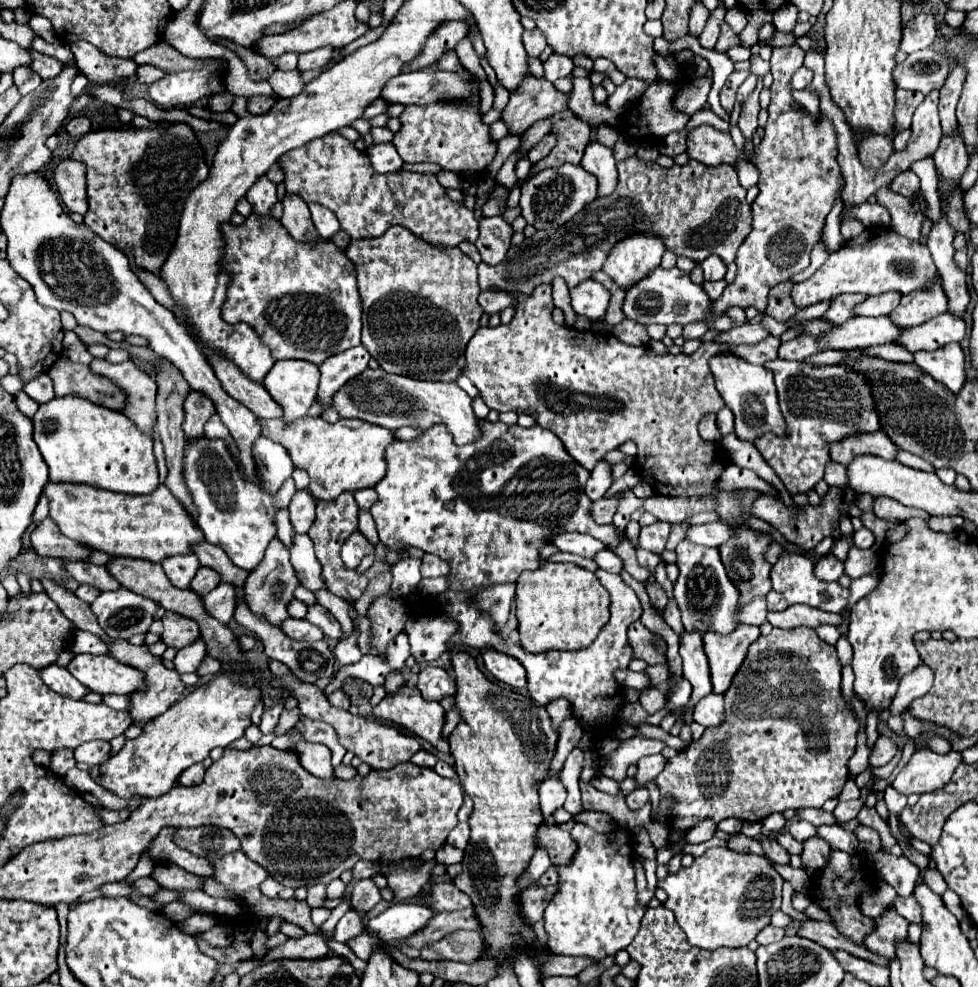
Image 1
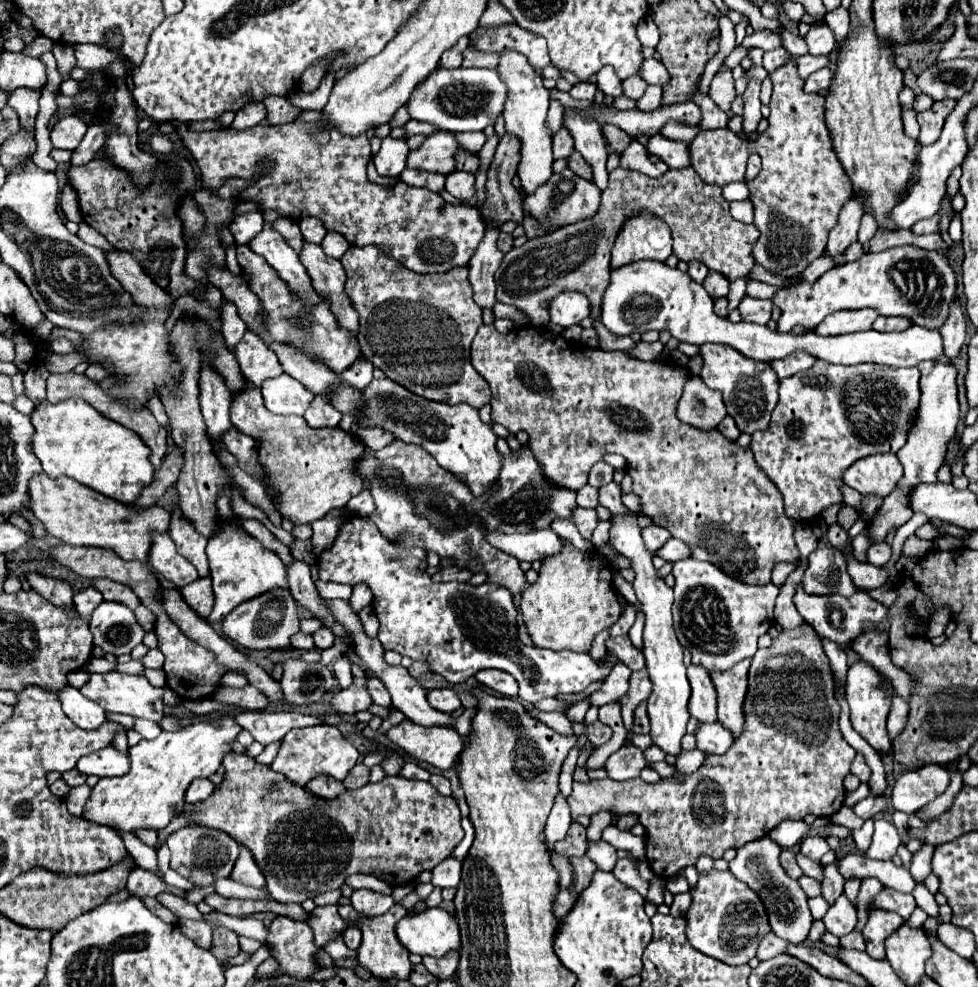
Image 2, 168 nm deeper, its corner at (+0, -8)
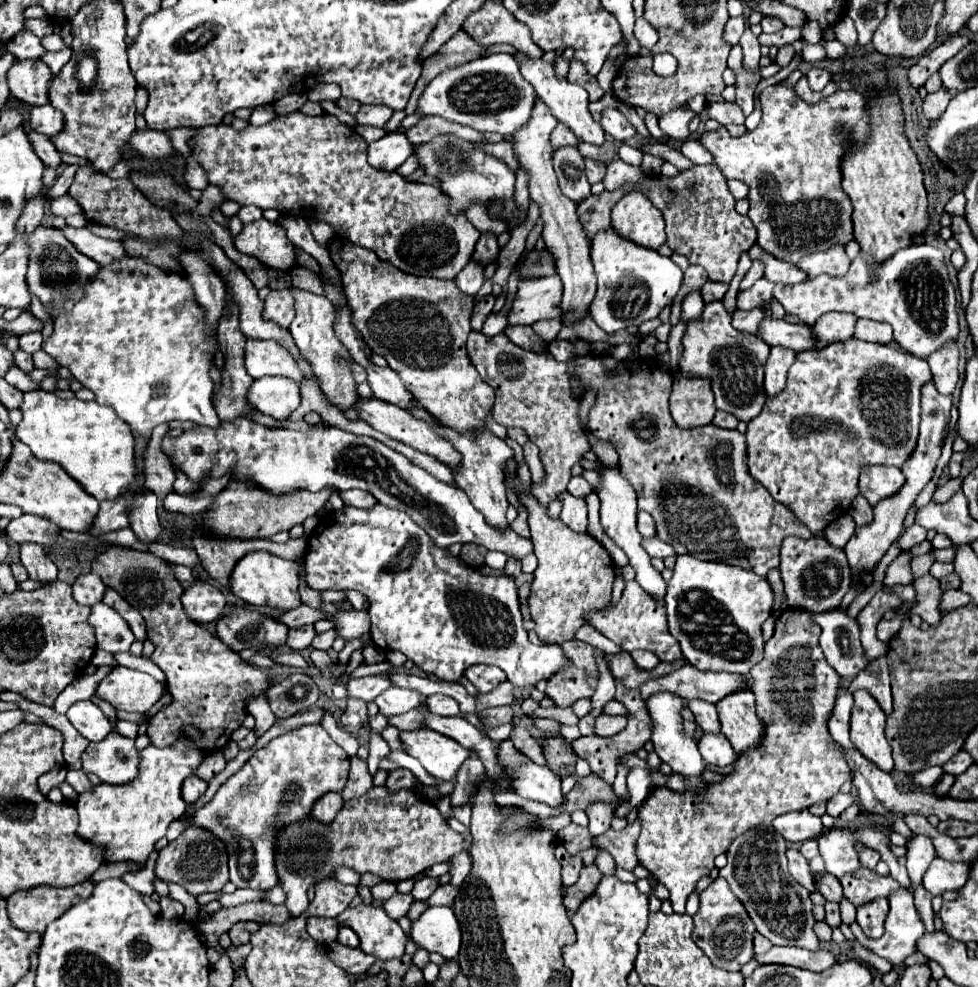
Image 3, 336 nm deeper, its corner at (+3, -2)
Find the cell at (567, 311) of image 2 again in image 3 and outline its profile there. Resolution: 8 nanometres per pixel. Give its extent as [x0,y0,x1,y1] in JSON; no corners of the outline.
[508,275,562,325]

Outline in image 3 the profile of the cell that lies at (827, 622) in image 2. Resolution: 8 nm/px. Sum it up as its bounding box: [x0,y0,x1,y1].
[812,609,870,681]

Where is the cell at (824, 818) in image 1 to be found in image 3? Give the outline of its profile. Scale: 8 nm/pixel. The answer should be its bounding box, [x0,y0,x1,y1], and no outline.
[858,847,880,869]

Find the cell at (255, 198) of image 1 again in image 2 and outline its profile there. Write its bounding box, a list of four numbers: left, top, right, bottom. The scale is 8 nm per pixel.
[249,223,319,305]

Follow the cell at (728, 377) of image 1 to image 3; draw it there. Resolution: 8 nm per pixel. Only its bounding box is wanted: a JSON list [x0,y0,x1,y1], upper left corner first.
[678,301,770,423]

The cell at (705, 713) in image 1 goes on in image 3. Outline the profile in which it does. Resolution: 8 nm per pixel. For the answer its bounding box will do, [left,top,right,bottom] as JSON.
[698,733,736,767]

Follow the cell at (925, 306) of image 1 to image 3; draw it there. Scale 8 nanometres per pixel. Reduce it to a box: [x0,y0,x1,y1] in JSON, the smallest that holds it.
[854,319,892,345]

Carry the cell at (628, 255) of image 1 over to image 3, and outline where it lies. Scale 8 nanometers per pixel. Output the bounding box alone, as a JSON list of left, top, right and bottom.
[612,191,666,249]

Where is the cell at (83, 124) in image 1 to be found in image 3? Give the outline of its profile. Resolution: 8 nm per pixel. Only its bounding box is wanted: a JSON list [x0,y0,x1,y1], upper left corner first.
[28,105,64,137]

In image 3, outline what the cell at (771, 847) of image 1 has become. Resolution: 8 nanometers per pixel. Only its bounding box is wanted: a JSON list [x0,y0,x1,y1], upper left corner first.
[788,847,816,893]

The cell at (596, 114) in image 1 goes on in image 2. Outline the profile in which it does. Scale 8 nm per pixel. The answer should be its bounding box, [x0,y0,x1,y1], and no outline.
[569,81,597,101]

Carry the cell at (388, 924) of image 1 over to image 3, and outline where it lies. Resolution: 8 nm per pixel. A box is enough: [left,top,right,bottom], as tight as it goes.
[412,907,462,959]

